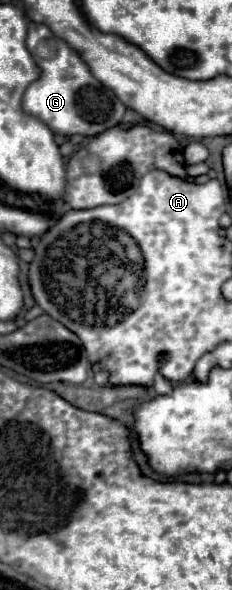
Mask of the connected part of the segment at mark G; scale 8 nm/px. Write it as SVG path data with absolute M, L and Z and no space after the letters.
M45 24L29 26L27 48L43 70L43 76L35 80L23 96L23 110L27 114L37 116L55 134L63 136L83 134L91 138L121 122L123 114L127 112L125 104L121 104L121 100L117 100L117 96L89 72L87 64L79 58L79 54L71 50L63 40L55 38Z

